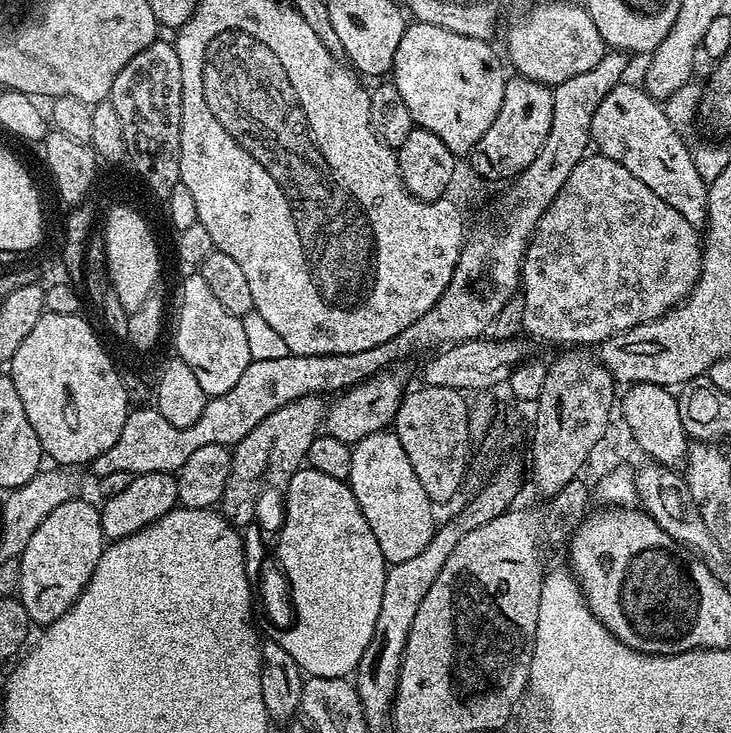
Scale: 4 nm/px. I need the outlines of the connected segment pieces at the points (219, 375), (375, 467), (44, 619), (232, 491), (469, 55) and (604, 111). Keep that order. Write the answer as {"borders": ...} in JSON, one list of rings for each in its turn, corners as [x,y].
{"borders":[[[[192,274],[184,280],[180,288],[180,313],[176,316],[175,355],[198,378],[202,390],[208,397],[226,394],[233,386],[238,386],[246,366],[252,361],[250,346],[246,343],[246,333],[242,331],[242,319],[224,309],[218,298],[210,290],[206,278]]],[[[392,430],[366,434],[355,444],[350,462],[350,474],[346,481],[354,498],[382,546],[382,554],[389,565],[406,562],[430,546],[430,538],[436,533],[438,519],[432,511],[434,505],[427,497],[402,444]]],[[[77,498],[54,506],[42,526],[34,530],[26,550],[18,557],[20,561],[20,590],[18,599],[26,606],[26,614],[33,625],[47,626],[52,624],[72,603],[84,593],[90,578],[98,566],[106,547],[106,537],[100,521],[100,509],[94,503]]],[[[323,395],[303,396],[278,410],[274,410],[274,414],[262,418],[262,422],[258,422],[258,426],[254,426],[254,430],[250,430],[250,434],[246,434],[244,440],[239,440],[234,445],[231,449],[232,465],[230,466],[230,478],[226,482],[226,490],[222,494],[218,508],[237,530],[247,528],[250,522],[258,519],[259,512],[256,511],[260,508],[260,491],[264,488],[264,479],[267,476],[287,478],[292,473],[297,472],[307,461],[310,442],[321,431],[325,415],[326,400]]],[[[412,22],[405,27],[402,42],[398,42],[398,50],[394,54],[390,76],[410,110],[413,125],[438,134],[438,138],[446,142],[446,150],[453,152],[457,158],[467,157],[471,153],[478,138],[490,130],[490,122],[498,118],[498,110],[502,106],[506,73],[500,69],[500,60],[492,46],[487,40],[450,34],[450,30],[442,26]]],[[[629,82],[614,86],[602,98],[592,119],[591,143],[601,156],[626,166],[638,182],[650,186],[666,206],[678,210],[695,229],[701,229],[708,219],[708,182],[698,173],[692,151],[686,146],[681,129],[672,125],[661,101],[656,100],[643,87]]]]}

